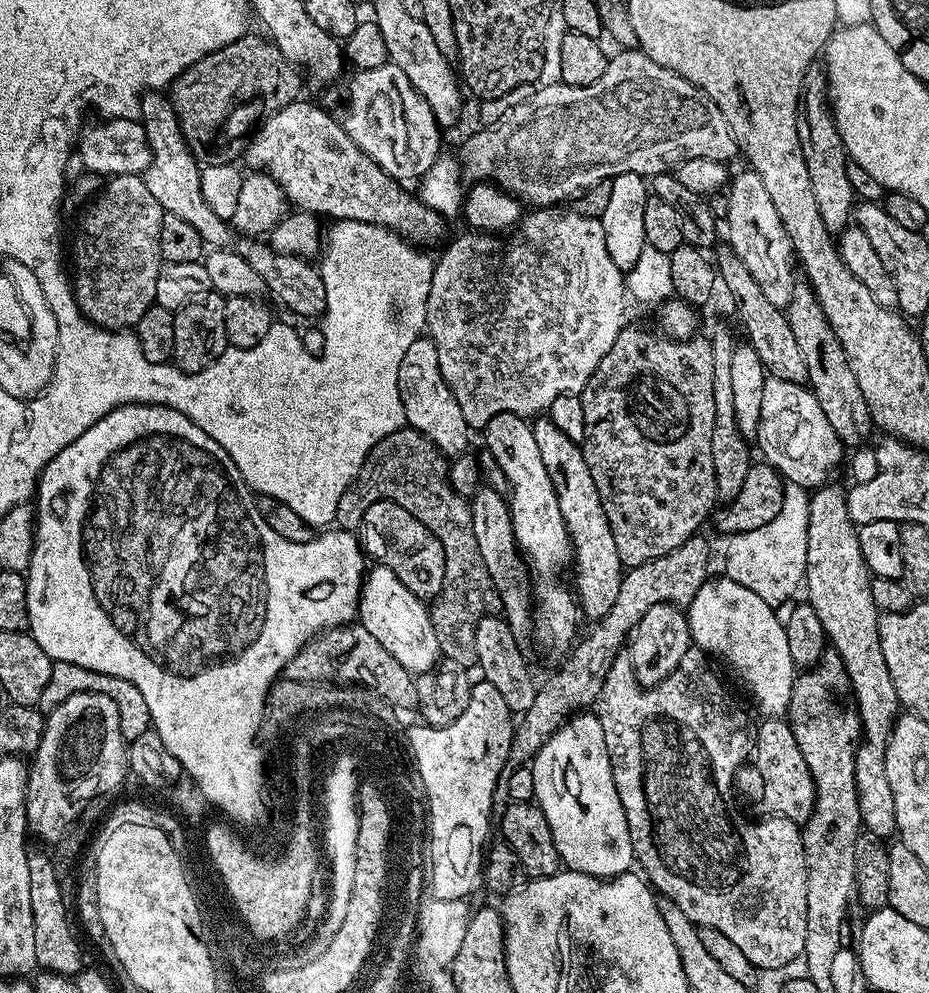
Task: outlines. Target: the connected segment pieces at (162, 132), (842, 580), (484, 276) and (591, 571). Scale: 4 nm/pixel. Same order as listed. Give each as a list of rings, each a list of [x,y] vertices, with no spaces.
[[[156,90],[145,91],[140,98],[139,123],[144,126],[144,133],[148,139],[148,146],[152,151],[152,160],[148,169],[142,173],[150,194],[154,194],[158,206],[162,206],[169,216],[177,216],[190,222],[194,230],[204,239],[205,245],[213,249],[228,248],[231,245],[233,229],[229,221],[218,218],[214,210],[206,206],[206,200],[202,198],[200,189],[200,170],[192,151],[188,149],[188,143],[180,130],[180,123],[176,118],[176,111],[172,108],[172,101],[167,95]]]
[[[829,482],[823,488],[815,489],[808,501],[810,518],[808,519],[808,549],[806,550],[806,592],[807,603],[818,614],[824,627],[825,637],[831,647],[842,658],[846,666],[846,674],[852,683],[856,698],[856,708],[860,712],[862,739],[856,745],[856,761],[854,762],[854,778],[858,790],[858,806],[863,831],[872,838],[885,838],[896,832],[896,815],[894,814],[894,794],[890,794],[890,782],[886,782],[886,746],[892,736],[892,728],[902,705],[894,690],[894,682],[890,678],[890,670],[886,670],[886,658],[882,658],[882,642],[880,641],[881,613],[874,606],[872,593],[872,576],[866,562],[862,558],[862,546],[858,546],[858,528],[852,523],[848,509],[848,494],[836,482]]]
[[[540,206],[529,212],[532,213],[529,216],[527,213],[515,225],[514,230],[507,234],[468,234],[472,236],[458,237],[435,261],[429,300],[426,302],[426,335],[438,350],[438,366],[442,370],[442,378],[446,386],[450,386],[458,406],[462,409],[462,418],[466,418],[469,429],[472,430],[483,429],[498,414],[507,412],[515,416],[536,418],[547,413],[554,398],[583,393],[586,382],[590,382],[594,370],[598,370],[599,362],[614,346],[615,339],[626,324],[626,276],[618,266],[614,266],[614,258],[610,258],[610,250],[606,250],[606,234],[602,222],[586,218],[564,206]]]
[[[536,418],[531,421],[534,442],[538,442],[538,454],[542,454],[542,462],[546,466],[546,474],[550,474],[552,488],[558,494],[558,510],[562,510],[562,518],[566,522],[566,530],[572,539],[574,549],[574,568],[576,564],[576,588],[574,595],[581,613],[597,622],[606,614],[610,614],[610,606],[618,599],[618,586],[622,586],[625,574],[624,563],[618,558],[618,545],[614,543],[614,534],[610,534],[610,522],[606,518],[606,510],[602,510],[602,498],[598,498],[598,486],[594,486],[594,478],[590,474],[590,466],[586,466],[583,447],[577,441],[566,438],[558,426],[547,418]]]

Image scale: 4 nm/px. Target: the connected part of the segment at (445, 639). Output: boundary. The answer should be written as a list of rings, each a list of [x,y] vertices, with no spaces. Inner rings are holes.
[[[403,426],[372,447],[360,473],[342,498],[338,498],[335,527],[355,533],[363,517],[360,508],[365,508],[364,504],[374,506],[374,502],[386,496],[392,496],[390,502],[410,510],[410,514],[426,526],[428,535],[442,542],[446,574],[440,583],[440,593],[430,604],[434,634],[438,634],[440,655],[445,661],[465,670],[475,669],[476,627],[483,616],[493,611],[498,597],[486,570],[486,562],[482,562],[482,550],[478,550],[474,538],[471,503],[454,491],[448,482],[446,458],[418,430]]]

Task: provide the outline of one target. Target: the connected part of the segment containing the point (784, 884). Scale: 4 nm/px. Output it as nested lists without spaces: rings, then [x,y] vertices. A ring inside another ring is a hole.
[[[693,646],[682,658],[682,662],[678,662],[676,669],[662,683],[656,684],[653,688],[645,688],[637,682],[631,659],[624,654],[616,656],[594,705],[594,715],[599,718],[603,737],[606,738],[607,753],[611,760],[611,773],[614,774],[615,789],[618,790],[619,801],[622,802],[623,813],[626,814],[633,855],[635,861],[641,864],[643,868],[641,871],[648,879],[649,885],[663,899],[673,900],[678,906],[678,910],[682,910],[682,914],[686,914],[686,918],[693,920],[696,925],[713,928],[726,934],[726,938],[730,938],[730,942],[734,942],[734,946],[738,946],[738,950],[742,950],[742,954],[746,954],[746,958],[750,958],[750,962],[757,970],[784,968],[791,960],[799,961],[803,957],[804,943],[808,933],[808,903],[806,902],[808,867],[804,857],[804,838],[801,826],[807,824],[808,819],[812,817],[812,811],[816,805],[816,787],[810,770],[806,766],[806,758],[802,758],[802,750],[798,750],[798,738],[794,738],[794,730],[787,719],[761,719],[760,729],[756,732],[756,772],[760,775],[761,786],[764,787],[764,808],[776,816],[752,824],[751,818],[740,809],[739,798],[732,793],[732,783],[739,778],[744,763],[752,756],[752,744],[748,741],[748,720],[744,717],[743,710],[728,697],[728,692],[724,689],[723,682],[716,677],[711,663],[713,664],[713,661],[708,653]]]

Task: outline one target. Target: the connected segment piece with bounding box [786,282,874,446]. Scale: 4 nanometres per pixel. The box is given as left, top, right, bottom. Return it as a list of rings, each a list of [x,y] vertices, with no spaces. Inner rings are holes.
[[[798,282],[794,286],[786,315],[790,322],[790,331],[798,341],[798,350],[802,350],[802,358],[806,358],[807,387],[818,398],[822,414],[826,414],[830,426],[834,426],[834,432],[845,445],[863,445],[867,441],[864,439],[874,432],[872,415],[866,406],[866,398],[862,398],[858,378],[854,378],[850,358],[846,358],[846,350],[842,350],[842,342],[838,342],[838,334],[834,334],[834,326],[830,326],[811,284]]]

